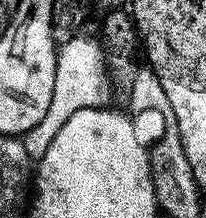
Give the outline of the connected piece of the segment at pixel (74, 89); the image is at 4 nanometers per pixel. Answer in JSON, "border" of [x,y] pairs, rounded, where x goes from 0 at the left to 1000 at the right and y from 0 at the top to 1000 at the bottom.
{"border":[[[427,151],[359,161],[325,197],[282,220],[267,257],[267,367],[257,372],[257,463],[238,463],[238,505],[218,537],[160,573],[160,592],[126,601],[107,633],[136,734],[184,739],[218,720],[238,665],[257,665],[257,628],[277,628],[296,573],[354,537],[393,500],[524,486],[539,445],[544,349],[529,339],[519,252],[500,234],[500,202]]]}

